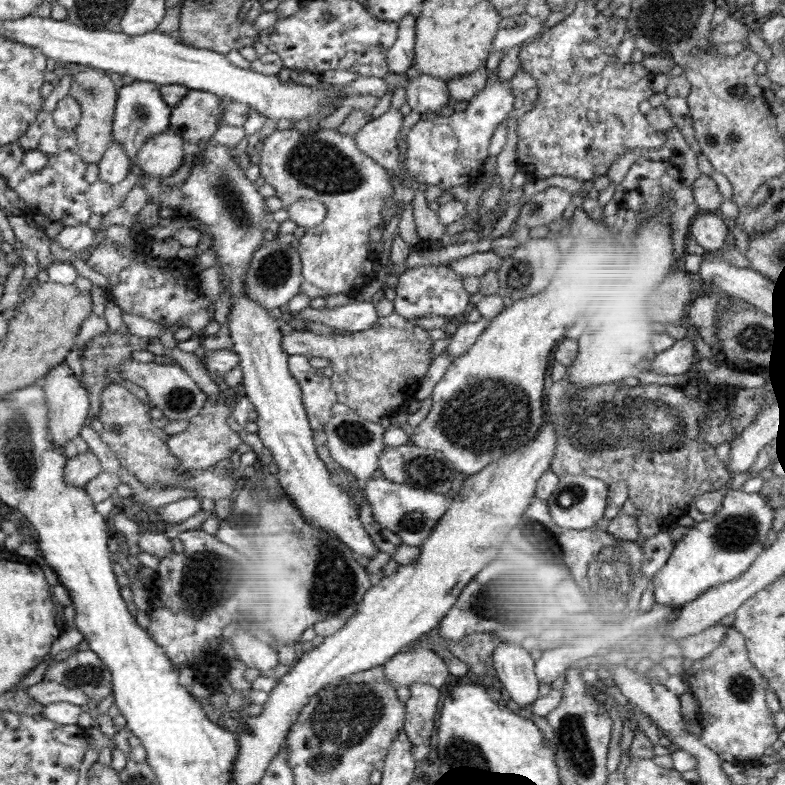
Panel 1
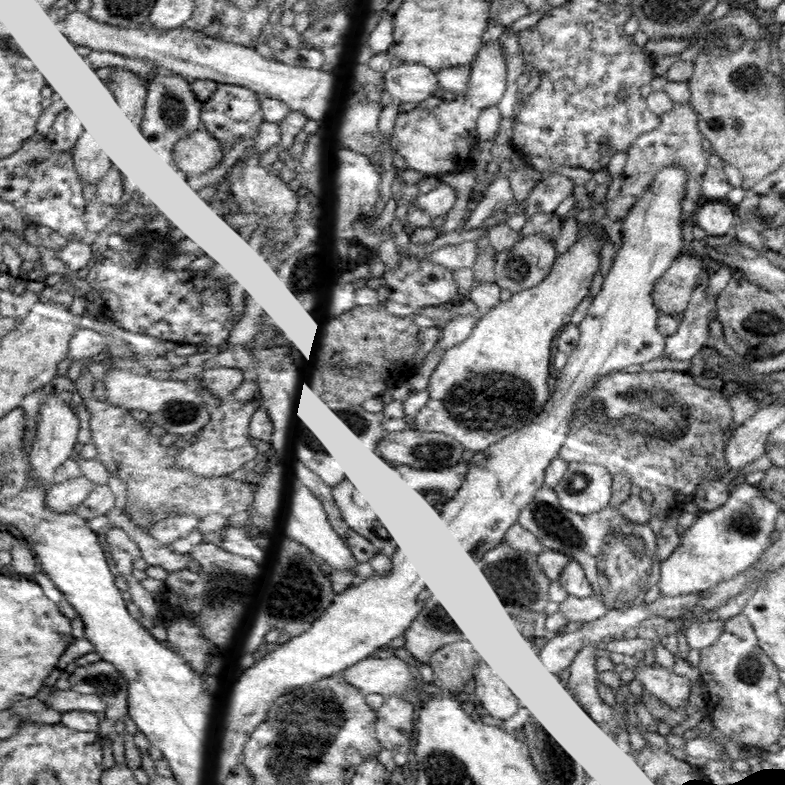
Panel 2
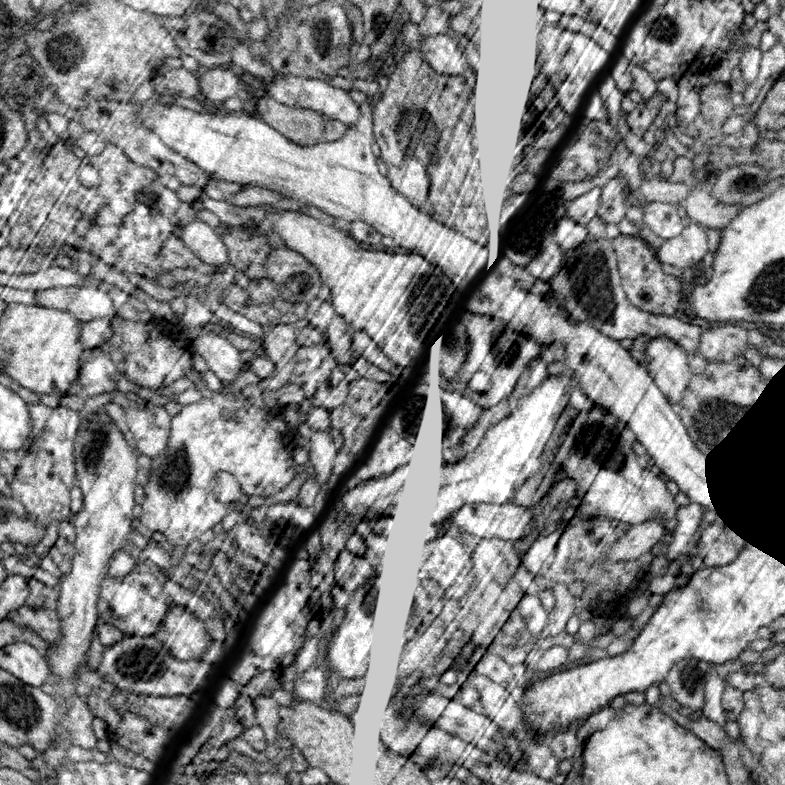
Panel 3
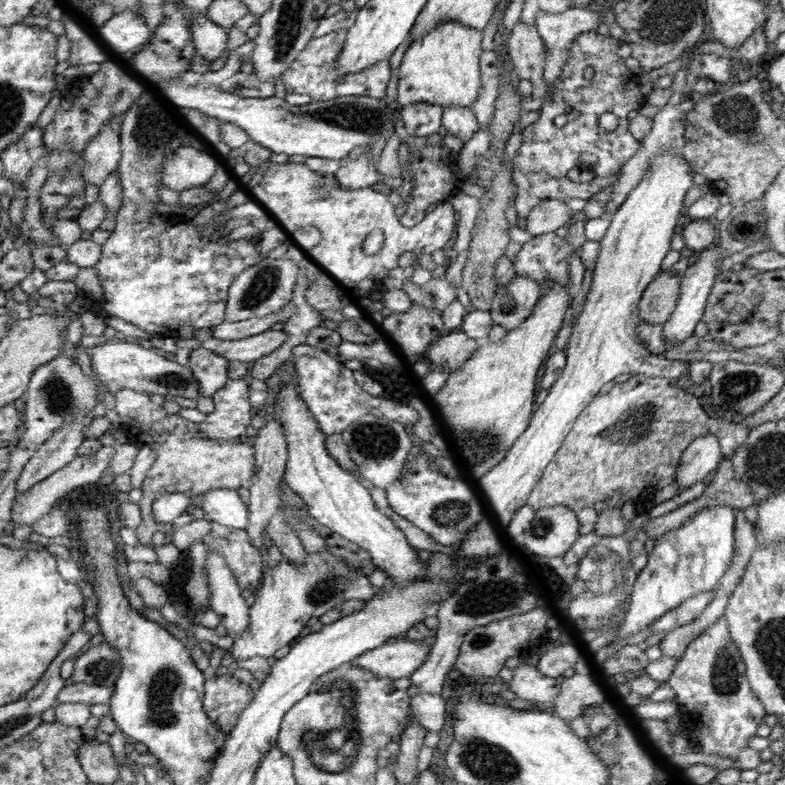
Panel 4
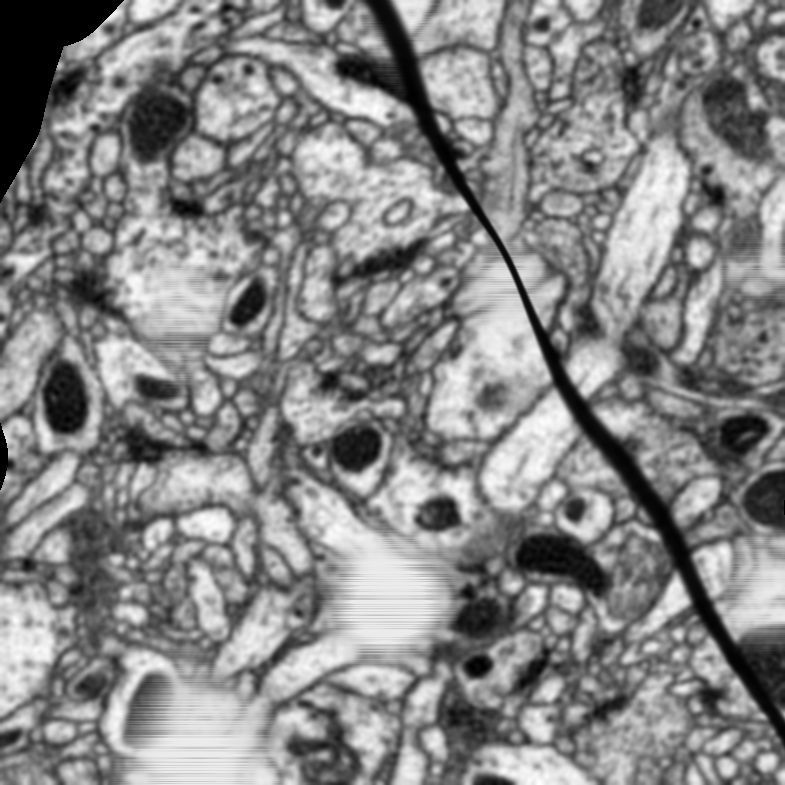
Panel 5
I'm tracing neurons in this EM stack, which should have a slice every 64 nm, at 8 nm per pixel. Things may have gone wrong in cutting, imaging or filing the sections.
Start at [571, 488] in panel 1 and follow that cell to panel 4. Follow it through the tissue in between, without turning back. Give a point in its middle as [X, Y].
[554, 531]

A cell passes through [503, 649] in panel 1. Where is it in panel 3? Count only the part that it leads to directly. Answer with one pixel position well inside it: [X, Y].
[684, 250]

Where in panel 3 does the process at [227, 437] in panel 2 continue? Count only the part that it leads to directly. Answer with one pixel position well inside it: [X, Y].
[444, 558]

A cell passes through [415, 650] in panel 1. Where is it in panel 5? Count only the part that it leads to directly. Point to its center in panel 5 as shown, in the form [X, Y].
[375, 682]

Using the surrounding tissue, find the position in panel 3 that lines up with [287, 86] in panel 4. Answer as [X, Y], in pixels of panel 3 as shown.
[61, 513]

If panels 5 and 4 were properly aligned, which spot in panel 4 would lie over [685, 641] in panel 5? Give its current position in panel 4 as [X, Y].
[660, 659]

